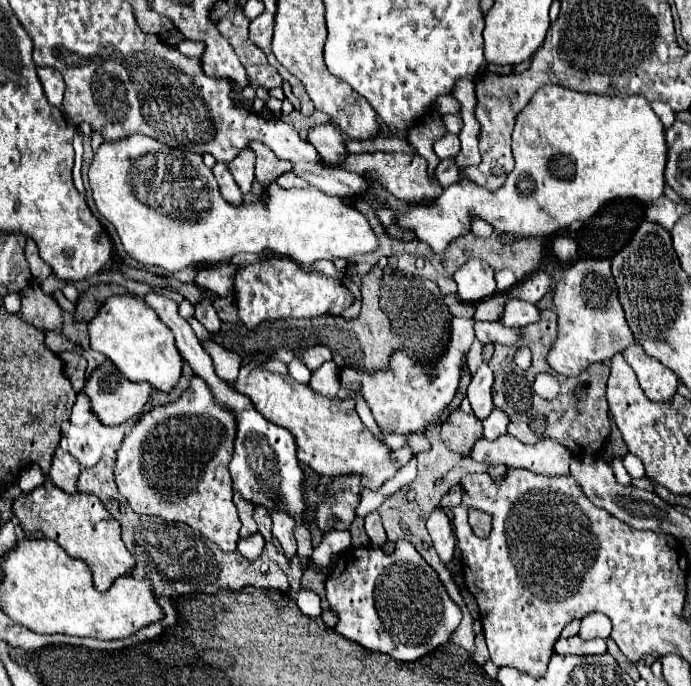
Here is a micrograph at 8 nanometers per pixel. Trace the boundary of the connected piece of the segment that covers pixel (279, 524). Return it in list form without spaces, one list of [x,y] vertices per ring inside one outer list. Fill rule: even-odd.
[[[273,511],[271,519],[273,519],[273,535],[279,539],[279,543],[283,547],[283,555],[291,561],[297,551],[295,537],[293,537],[295,519],[291,519],[289,513],[281,513],[281,511]]]

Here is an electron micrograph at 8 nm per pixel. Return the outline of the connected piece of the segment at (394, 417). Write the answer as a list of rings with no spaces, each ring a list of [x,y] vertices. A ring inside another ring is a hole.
[[[451,317],[451,329],[449,329],[449,341],[445,345],[445,351],[435,359],[435,367],[439,369],[435,381],[427,381],[427,377],[423,377],[423,373],[419,373],[419,363],[415,359],[411,359],[405,351],[397,349],[391,359],[389,365],[375,371],[373,375],[365,373],[365,371],[357,371],[351,367],[343,367],[339,369],[339,379],[341,385],[349,385],[353,381],[361,383],[361,393],[367,399],[371,413],[379,425],[381,431],[387,433],[417,433],[421,431],[439,411],[443,411],[443,407],[453,399],[455,389],[459,385],[459,363],[465,357],[465,353],[469,351],[469,345],[475,339],[473,333],[473,319],[459,319],[459,317]]]

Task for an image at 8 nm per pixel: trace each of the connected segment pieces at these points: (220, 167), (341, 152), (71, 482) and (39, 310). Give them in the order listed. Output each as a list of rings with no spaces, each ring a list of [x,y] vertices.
[[[217,161],[215,167],[213,167],[213,175],[215,175],[217,183],[219,183],[221,195],[227,197],[227,201],[231,201],[233,205],[239,205],[243,201],[243,193],[239,191],[239,187],[237,187],[237,183],[235,183],[229,167],[227,167],[227,163]]]
[[[329,123],[313,127],[307,141],[315,145],[325,163],[343,163],[347,159],[347,149],[341,131]]]
[[[57,447],[53,455],[53,465],[49,471],[49,479],[63,489],[65,493],[75,493],[77,491],[77,477],[79,477],[79,461],[75,461],[67,451]]]
[[[29,283],[27,289],[23,289],[21,303],[21,317],[25,317],[29,325],[43,331],[61,331],[61,307],[53,297],[45,295],[37,283]]]

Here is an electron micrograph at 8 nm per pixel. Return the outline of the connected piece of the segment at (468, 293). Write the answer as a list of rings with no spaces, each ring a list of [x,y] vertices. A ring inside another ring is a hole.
[[[471,259],[465,265],[461,265],[453,279],[459,285],[459,299],[467,303],[477,303],[485,297],[491,297],[497,291],[495,285],[495,271],[487,261],[481,259]]]

